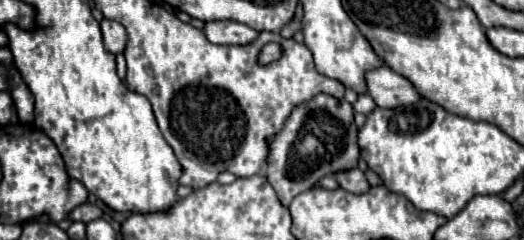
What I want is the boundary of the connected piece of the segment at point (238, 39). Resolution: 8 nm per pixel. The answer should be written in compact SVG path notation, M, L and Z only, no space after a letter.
M210 21L204 25L204 33L208 41L218 45L250 45L260 35L238 21Z

